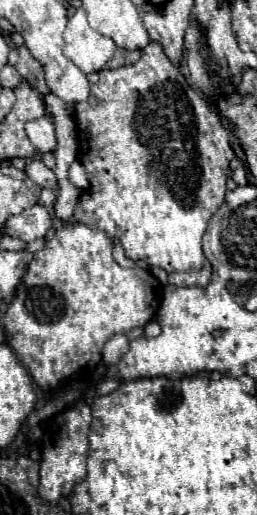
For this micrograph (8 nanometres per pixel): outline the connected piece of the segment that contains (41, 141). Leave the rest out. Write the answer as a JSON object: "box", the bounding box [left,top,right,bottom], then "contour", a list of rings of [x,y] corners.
{"box":[26,117,56,153],"contour":[[[40,117],[40,119],[34,119],[34,121],[28,121],[26,123],[26,133],[28,133],[28,139],[32,141],[32,145],[42,151],[42,153],[48,153],[48,151],[54,151],[56,149],[56,133],[54,133],[54,125],[50,121],[50,117]]]}

